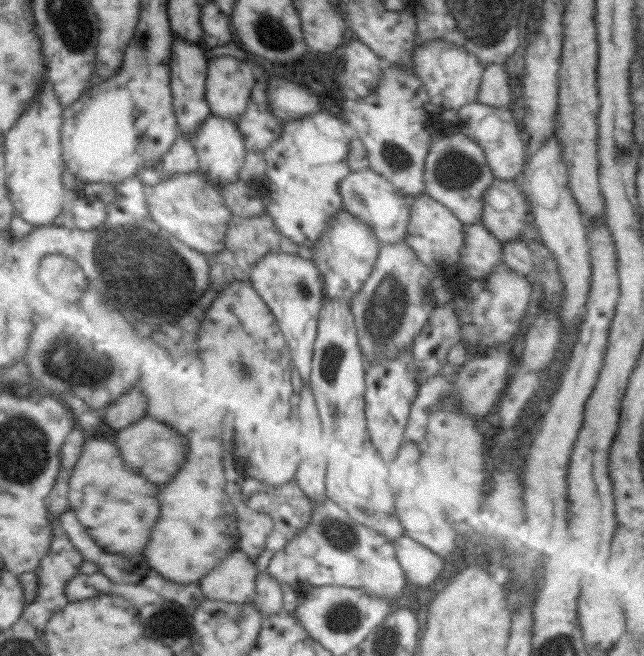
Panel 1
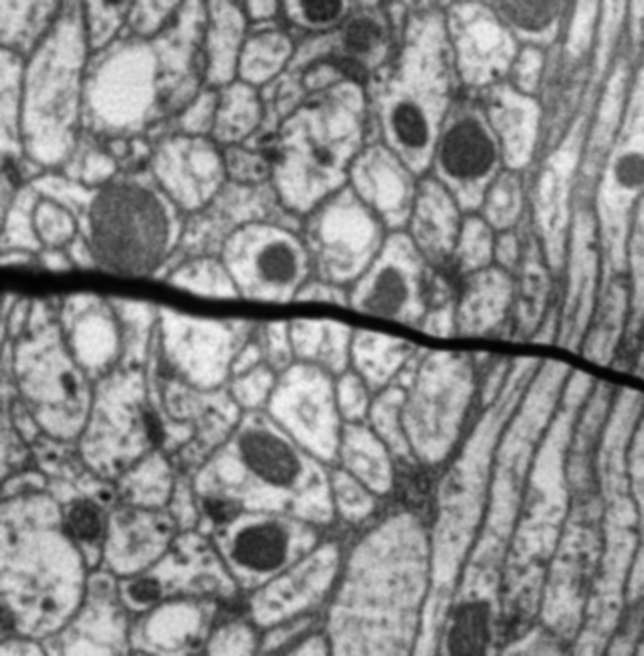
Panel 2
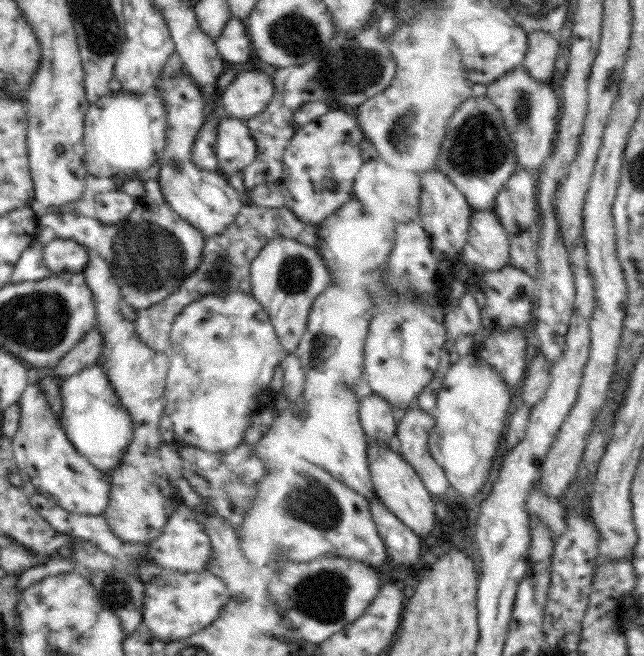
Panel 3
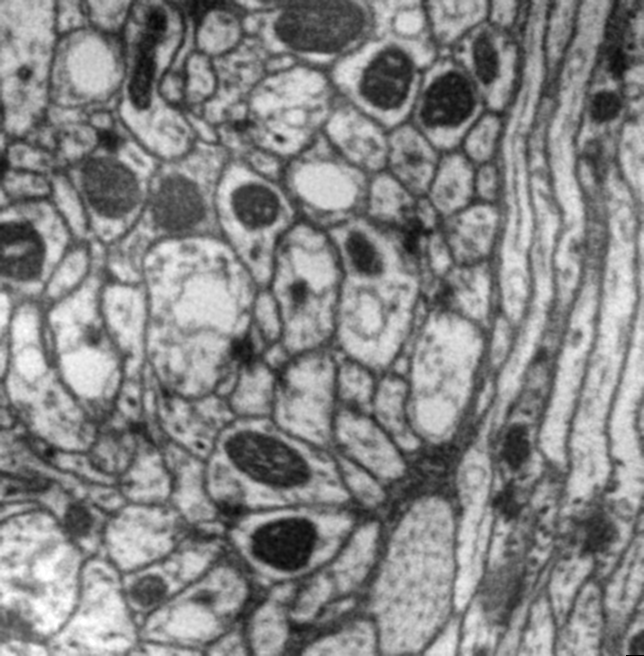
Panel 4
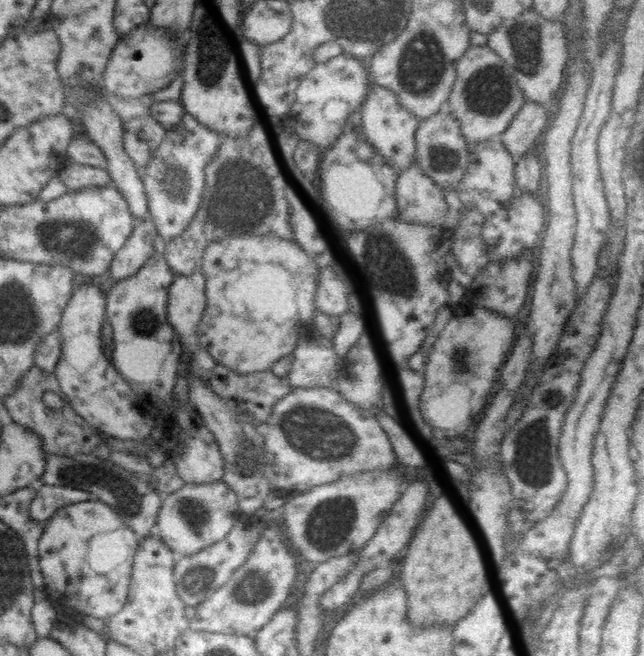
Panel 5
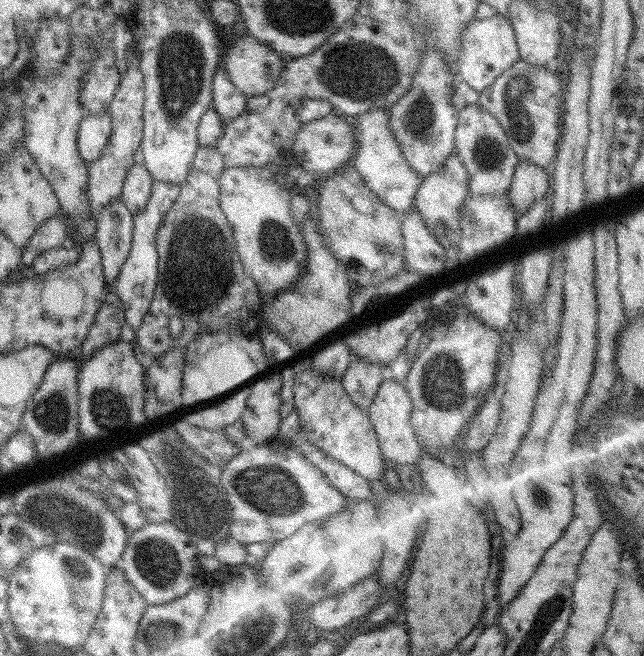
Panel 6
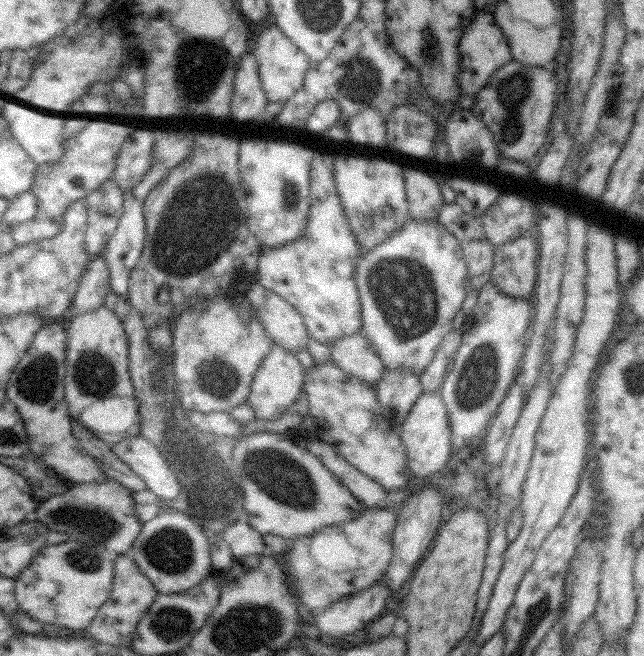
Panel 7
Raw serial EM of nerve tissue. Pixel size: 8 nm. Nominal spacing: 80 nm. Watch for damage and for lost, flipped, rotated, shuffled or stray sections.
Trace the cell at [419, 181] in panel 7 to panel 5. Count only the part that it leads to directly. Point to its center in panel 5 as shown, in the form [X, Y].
[420, 202]

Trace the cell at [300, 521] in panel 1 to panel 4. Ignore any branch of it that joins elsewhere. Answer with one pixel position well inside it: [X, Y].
[195, 424]

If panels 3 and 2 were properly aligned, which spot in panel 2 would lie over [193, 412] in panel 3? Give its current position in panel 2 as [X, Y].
[183, 336]

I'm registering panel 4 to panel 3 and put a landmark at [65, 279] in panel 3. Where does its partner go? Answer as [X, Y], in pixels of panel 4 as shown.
[34, 210]

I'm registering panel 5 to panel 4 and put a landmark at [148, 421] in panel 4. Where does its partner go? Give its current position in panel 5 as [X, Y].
[202, 403]

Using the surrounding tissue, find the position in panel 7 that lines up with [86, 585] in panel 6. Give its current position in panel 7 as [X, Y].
[94, 577]

